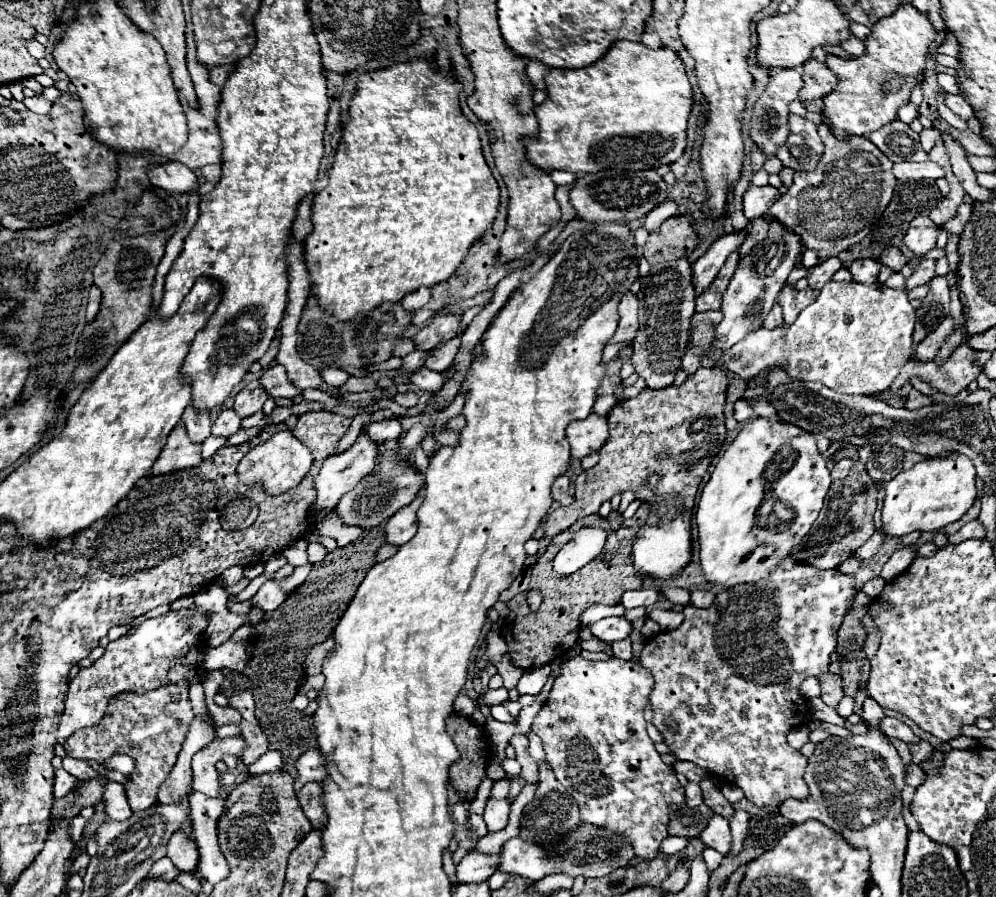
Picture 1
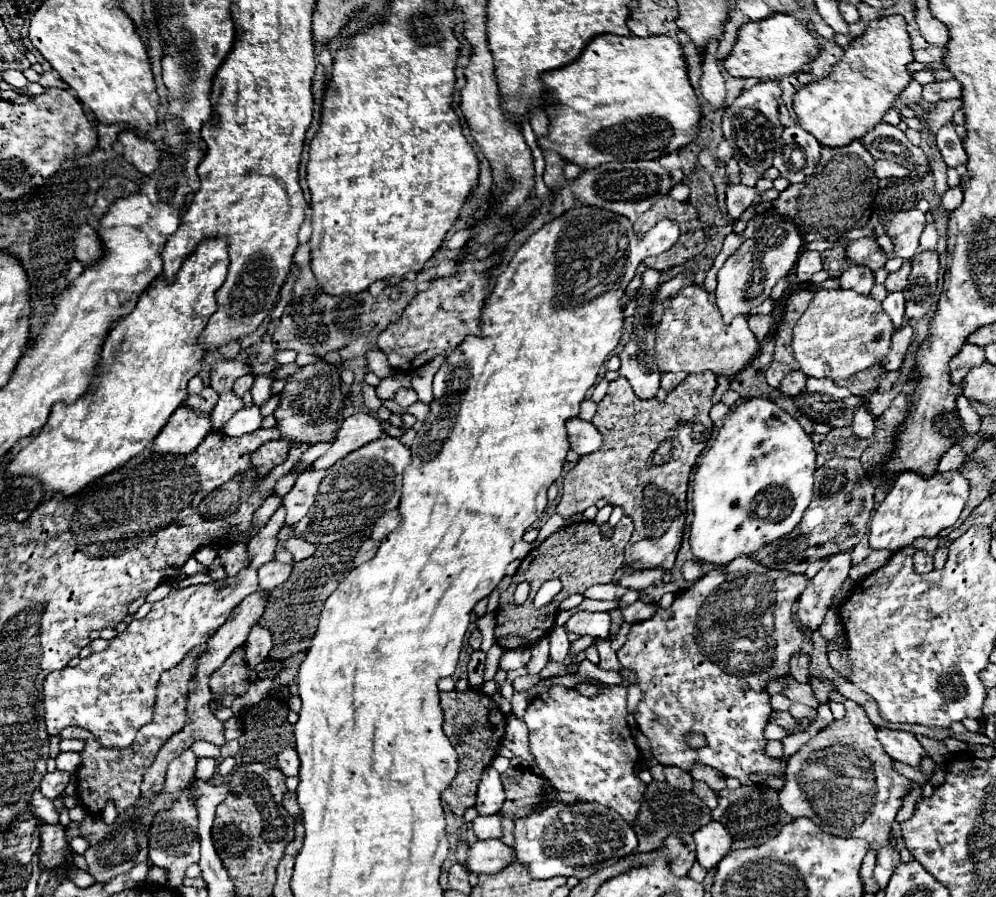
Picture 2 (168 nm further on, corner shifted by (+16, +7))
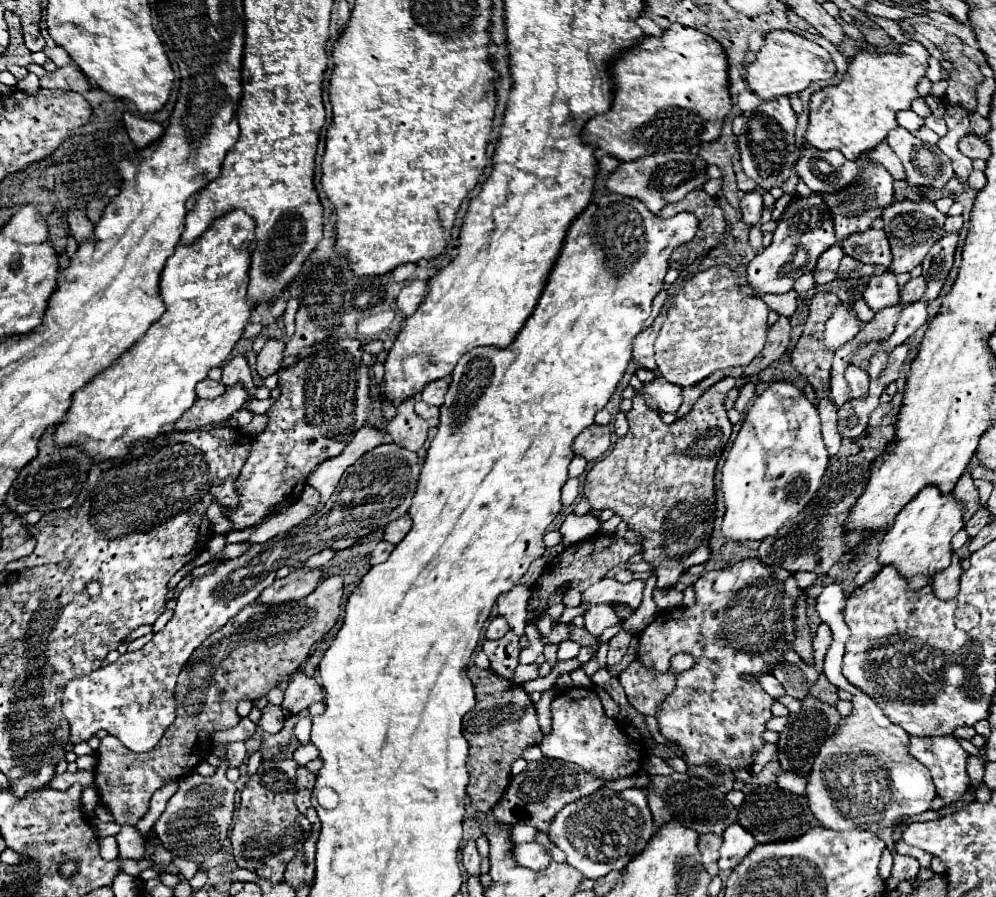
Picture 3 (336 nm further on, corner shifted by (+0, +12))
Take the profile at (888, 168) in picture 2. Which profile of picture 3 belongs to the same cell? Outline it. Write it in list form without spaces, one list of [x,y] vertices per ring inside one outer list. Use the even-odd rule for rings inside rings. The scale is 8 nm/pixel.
[[[882,142],[880,146],[876,146],[876,150],[872,150],[870,156],[872,156],[872,160],[880,162],[880,164],[892,174],[892,178],[896,178],[896,180],[904,180],[904,168],[902,168],[902,162],[898,160],[898,156],[890,150],[890,146],[888,146],[886,142]]]

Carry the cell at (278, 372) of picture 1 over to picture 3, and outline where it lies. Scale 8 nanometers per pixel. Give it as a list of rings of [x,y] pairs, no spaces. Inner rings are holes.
[[[244,354],[234,356],[230,362],[226,362],[226,366],[222,368],[222,382],[226,386],[244,386],[244,390],[248,392],[248,400],[256,398],[256,384],[252,380],[252,370],[248,364],[248,358]]]

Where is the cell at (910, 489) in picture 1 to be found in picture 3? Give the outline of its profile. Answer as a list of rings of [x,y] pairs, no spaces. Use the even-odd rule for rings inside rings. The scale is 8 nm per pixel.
[[[924,486],[916,498],[912,498],[896,516],[892,528],[886,530],[880,548],[878,562],[888,566],[894,564],[898,572],[908,578],[912,590],[920,590],[930,584],[934,572],[950,564],[950,540],[964,526],[964,502],[956,500],[954,494],[942,494],[936,486]]]

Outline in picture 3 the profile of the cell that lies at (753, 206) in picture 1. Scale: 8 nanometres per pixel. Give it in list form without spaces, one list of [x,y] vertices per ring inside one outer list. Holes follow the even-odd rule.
[[[752,190],[752,192],[744,194],[744,198],[740,200],[740,212],[742,212],[742,220],[748,226],[760,222],[760,214],[762,214],[762,194],[760,194],[760,190]]]

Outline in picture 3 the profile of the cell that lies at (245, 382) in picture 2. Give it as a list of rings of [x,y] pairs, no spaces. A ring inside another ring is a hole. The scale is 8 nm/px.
[[[270,340],[262,352],[258,354],[258,360],[256,360],[256,372],[258,376],[262,378],[268,378],[272,376],[274,372],[280,370],[280,362],[282,362],[282,352],[284,352],[284,342],[280,340]]]

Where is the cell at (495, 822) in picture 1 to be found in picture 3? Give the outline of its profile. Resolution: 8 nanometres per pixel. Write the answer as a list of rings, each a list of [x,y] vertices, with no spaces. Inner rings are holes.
[[[514,824],[510,826],[510,840],[512,842],[532,842],[536,834],[536,828],[528,824]]]

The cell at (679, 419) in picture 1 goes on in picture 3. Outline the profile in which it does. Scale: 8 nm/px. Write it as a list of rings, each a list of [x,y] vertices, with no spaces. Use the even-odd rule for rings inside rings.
[[[724,378],[724,380],[716,382],[716,384],[710,386],[706,392],[702,392],[702,396],[694,402],[692,410],[690,410],[684,418],[678,418],[678,420],[674,420],[672,424],[662,422],[660,412],[656,412],[654,408],[650,408],[650,406],[646,404],[642,392],[636,392],[634,398],[632,398],[632,408],[630,408],[630,412],[626,414],[628,424],[630,424],[628,434],[622,436],[622,438],[618,438],[618,440],[614,442],[612,452],[610,452],[606,458],[598,460],[598,462],[592,466],[592,470],[586,474],[586,480],[584,480],[584,498],[590,502],[590,506],[592,506],[594,512],[612,508],[614,514],[618,514],[632,530],[636,530],[636,532],[642,536],[642,540],[644,540],[644,560],[654,566],[654,574],[656,574],[656,578],[658,578],[658,582],[656,582],[658,588],[670,588],[670,586],[674,586],[674,584],[678,582],[680,574],[682,574],[686,568],[690,568],[690,566],[694,566],[694,564],[704,564],[704,562],[710,558],[708,540],[710,540],[712,524],[714,524],[714,468],[716,468],[716,464],[718,464],[718,460],[720,460],[720,454],[722,454],[722,450],[724,450],[724,446],[726,446],[730,434],[732,434],[732,424],[730,424],[730,420],[728,420],[728,416],[726,416],[724,398],[726,398],[728,390],[734,388],[734,386],[736,386],[736,380],[734,380],[734,378]]]

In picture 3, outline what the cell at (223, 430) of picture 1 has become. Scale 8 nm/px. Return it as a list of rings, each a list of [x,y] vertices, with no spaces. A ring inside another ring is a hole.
[[[206,378],[204,382],[200,382],[200,384],[196,386],[196,396],[198,396],[198,398],[208,398],[208,400],[212,400],[212,398],[224,394],[224,392],[226,392],[226,386],[224,386],[222,382],[212,382],[210,378]]]

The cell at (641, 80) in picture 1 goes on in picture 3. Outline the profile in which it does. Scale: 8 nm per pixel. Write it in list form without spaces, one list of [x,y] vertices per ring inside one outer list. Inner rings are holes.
[[[672,24],[660,38],[644,36],[636,46],[624,50],[610,62],[612,106],[608,112],[588,120],[582,142],[594,146],[620,162],[630,162],[646,154],[684,152],[702,142],[712,142],[722,132],[724,116],[732,108],[728,94],[728,62],[722,46],[708,34],[680,24]]]

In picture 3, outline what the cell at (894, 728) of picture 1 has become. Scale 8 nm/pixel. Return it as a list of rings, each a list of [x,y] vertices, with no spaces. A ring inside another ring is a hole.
[[[912,736],[908,744],[910,754],[924,764],[936,784],[936,792],[944,798],[946,804],[956,802],[970,786],[966,772],[968,752],[956,742],[954,736],[940,738],[920,738]]]

